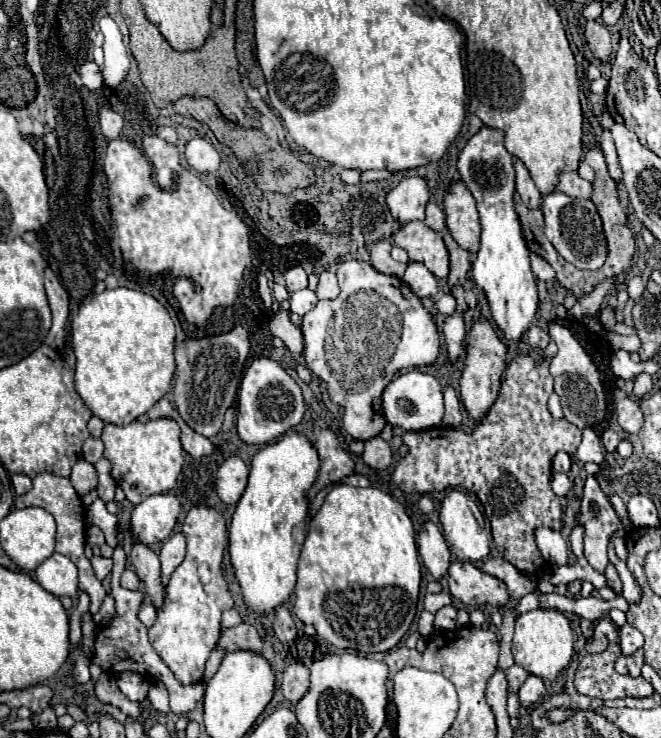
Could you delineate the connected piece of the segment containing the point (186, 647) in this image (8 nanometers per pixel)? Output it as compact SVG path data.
M192 508L186 514L182 532L186 534L186 558L172 572L166 586L164 608L158 612L154 626L148 630L150 644L182 684L202 680L204 664L220 640L220 616L234 606L222 572L224 548L228 546L226 520L212 508Z

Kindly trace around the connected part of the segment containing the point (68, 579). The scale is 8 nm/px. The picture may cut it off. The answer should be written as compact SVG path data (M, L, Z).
M52 554L34 570L36 582L54 596L70 596L78 594L78 570L76 566L62 554Z

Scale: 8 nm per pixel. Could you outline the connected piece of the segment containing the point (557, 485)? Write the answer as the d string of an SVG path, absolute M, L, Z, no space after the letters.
M553 473L551 488L557 496L567 496L573 488L573 482L564 473Z

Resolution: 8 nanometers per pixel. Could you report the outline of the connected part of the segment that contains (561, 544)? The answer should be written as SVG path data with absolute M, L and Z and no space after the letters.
M548 528L536 530L536 544L548 564L552 564L552 566L568 564L568 546L560 532L554 532Z

